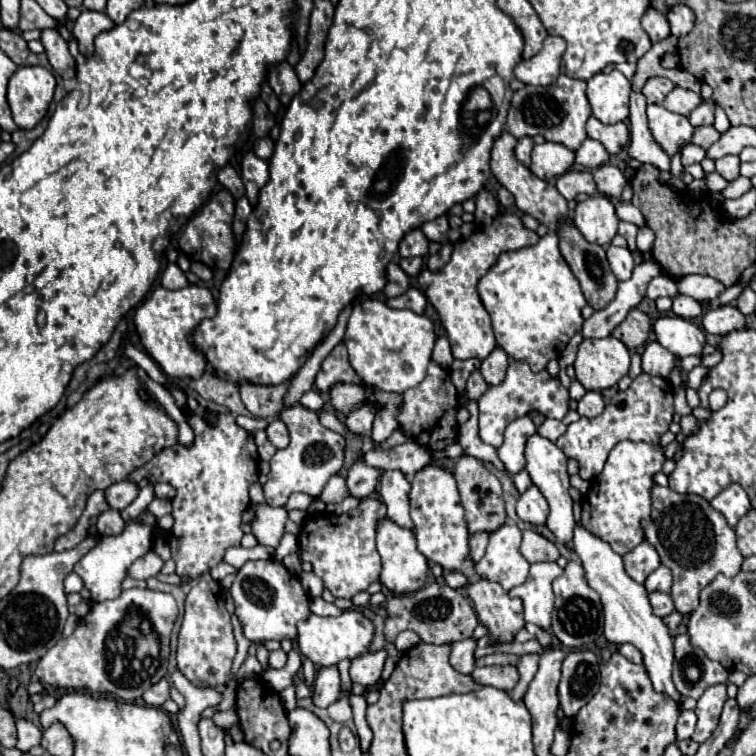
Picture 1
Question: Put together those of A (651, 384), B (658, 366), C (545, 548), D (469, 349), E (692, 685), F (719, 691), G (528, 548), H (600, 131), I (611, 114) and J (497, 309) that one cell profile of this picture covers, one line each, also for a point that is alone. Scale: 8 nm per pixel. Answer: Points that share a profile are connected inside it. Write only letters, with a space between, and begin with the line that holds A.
A
B
C G
D
E
F
H
I
J

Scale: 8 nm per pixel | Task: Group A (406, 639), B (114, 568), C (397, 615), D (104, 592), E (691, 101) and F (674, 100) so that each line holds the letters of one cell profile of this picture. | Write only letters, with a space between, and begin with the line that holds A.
A
B D
C
E F

